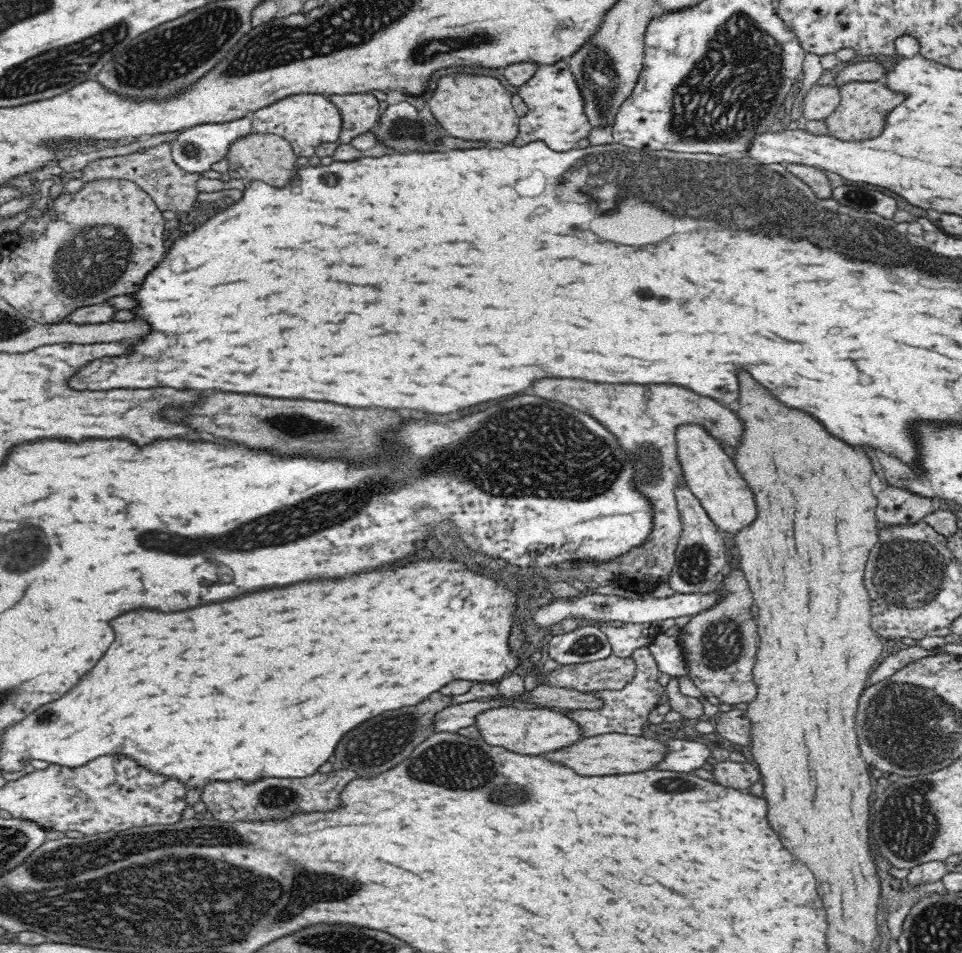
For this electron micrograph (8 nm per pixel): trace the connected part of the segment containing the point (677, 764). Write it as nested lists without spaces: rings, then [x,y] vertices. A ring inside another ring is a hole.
[[[661,739],[661,742],[668,747],[668,754],[664,754],[664,762],[656,764],[658,770],[692,773],[696,768],[707,767],[708,758],[712,755],[710,749],[698,741]]]

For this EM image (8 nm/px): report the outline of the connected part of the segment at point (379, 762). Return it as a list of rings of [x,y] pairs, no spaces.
[[[432,694],[428,700],[424,700],[424,702],[416,704],[416,706],[400,708],[396,712],[384,712],[384,714],[380,714],[376,718],[370,718],[368,722],[360,724],[358,728],[348,732],[340,740],[334,756],[342,764],[342,768],[354,770],[362,778],[378,776],[378,774],[394,768],[396,764],[400,764],[406,756],[410,756],[410,752],[432,736],[434,714],[440,708],[446,708],[448,704],[450,704],[448,696]]]

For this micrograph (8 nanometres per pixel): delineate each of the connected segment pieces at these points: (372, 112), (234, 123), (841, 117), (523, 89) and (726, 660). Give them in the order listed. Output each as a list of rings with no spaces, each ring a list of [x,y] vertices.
[[[372,94],[328,95],[327,99],[338,107],[342,115],[343,128],[339,139],[344,144],[358,134],[368,132],[380,118],[378,100]]]
[[[246,116],[220,124],[198,124],[184,129],[176,138],[170,140],[172,161],[186,172],[198,173],[210,170],[210,166],[227,156],[230,144],[238,138],[253,132],[250,119]]]
[[[882,80],[843,84],[838,92],[840,93],[840,104],[824,120],[827,125],[827,135],[836,140],[868,140],[872,136],[880,136],[882,126],[884,126],[884,116],[904,102],[902,93],[888,89]]]
[[[566,62],[540,66],[528,82],[518,87],[517,94],[529,108],[528,114],[519,120],[519,134],[514,141],[518,147],[542,141],[555,152],[567,152],[575,149],[578,142],[587,138],[593,129],[586,119],[584,99],[578,91],[576,79]]]
[[[741,568],[729,571],[716,588],[717,604],[698,615],[679,630],[678,643],[682,647],[688,678],[706,697],[716,696],[724,704],[752,702],[757,695],[753,670],[759,646],[756,619],[752,617],[753,592]]]

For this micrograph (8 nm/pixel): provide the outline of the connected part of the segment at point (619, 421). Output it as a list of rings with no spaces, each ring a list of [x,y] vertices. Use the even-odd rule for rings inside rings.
[[[544,378],[536,380],[532,384],[532,394],[556,402],[564,402],[568,406],[582,412],[590,412],[600,424],[604,424],[622,444],[624,454],[634,462],[636,466],[636,478],[634,484],[642,494],[646,494],[654,506],[654,530],[650,534],[650,540],[646,544],[652,544],[652,548],[644,550],[640,548],[638,554],[632,556],[632,562],[624,564],[622,558],[618,558],[620,572],[616,578],[625,584],[630,590],[650,591],[655,586],[660,586],[668,580],[675,563],[675,550],[682,532],[682,522],[676,510],[676,498],[674,488],[676,482],[682,482],[682,467],[677,459],[676,438],[674,430],[680,424],[696,422],[702,424],[710,436],[720,440],[726,446],[736,446],[740,442],[742,434],[742,422],[734,416],[734,412],[726,410],[712,398],[696,396],[696,392],[688,388],[676,388],[672,384],[588,384],[584,380],[568,380],[568,378]],[[646,556],[654,556],[656,562],[646,564]]]

